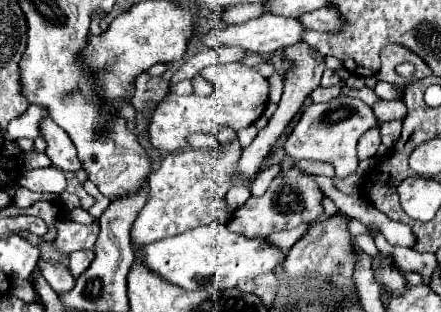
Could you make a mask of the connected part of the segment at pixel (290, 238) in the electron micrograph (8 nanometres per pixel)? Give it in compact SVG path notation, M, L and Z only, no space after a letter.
M302 225L302 227L296 227L296 229L290 229L290 231L280 231L280 233L272 233L270 237L266 237L266 241L278 249L282 249L284 253L290 251L290 247L310 229L310 225Z

